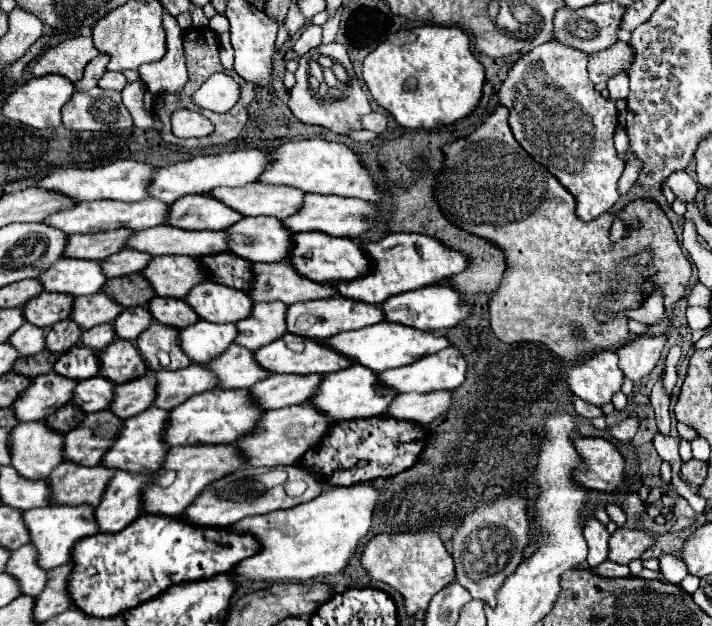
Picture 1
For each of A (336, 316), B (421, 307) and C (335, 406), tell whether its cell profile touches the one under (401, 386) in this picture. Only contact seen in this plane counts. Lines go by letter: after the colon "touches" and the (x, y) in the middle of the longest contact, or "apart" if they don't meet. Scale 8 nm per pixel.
A: apart
B: apart
C: touches (383, 386)

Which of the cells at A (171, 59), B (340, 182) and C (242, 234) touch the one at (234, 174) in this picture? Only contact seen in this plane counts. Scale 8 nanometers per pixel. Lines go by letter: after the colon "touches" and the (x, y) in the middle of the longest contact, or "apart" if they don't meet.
A: apart
B: touches (267, 166)
C: apart

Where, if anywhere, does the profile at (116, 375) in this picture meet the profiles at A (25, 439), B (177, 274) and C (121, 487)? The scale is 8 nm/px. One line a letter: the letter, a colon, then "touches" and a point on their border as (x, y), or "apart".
A: apart
B: apart
C: apart

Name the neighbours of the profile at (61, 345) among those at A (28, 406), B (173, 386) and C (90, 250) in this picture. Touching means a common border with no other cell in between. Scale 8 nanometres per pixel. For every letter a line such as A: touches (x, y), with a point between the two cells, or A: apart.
A: apart
B: apart
C: apart

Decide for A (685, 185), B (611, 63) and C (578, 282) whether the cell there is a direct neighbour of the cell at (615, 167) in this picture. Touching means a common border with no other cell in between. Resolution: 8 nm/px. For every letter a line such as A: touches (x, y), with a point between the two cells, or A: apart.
A: apart
B: touches (588, 71)
C: touches (547, 169)

